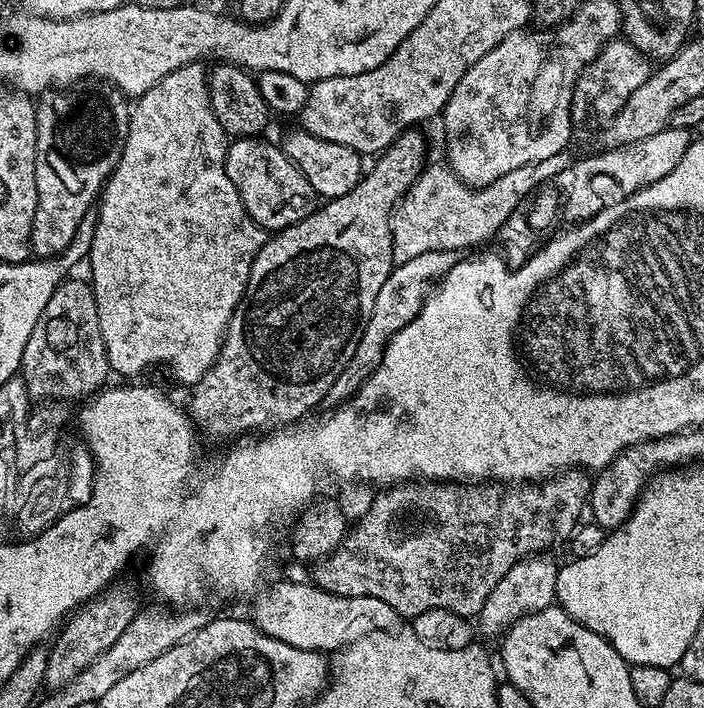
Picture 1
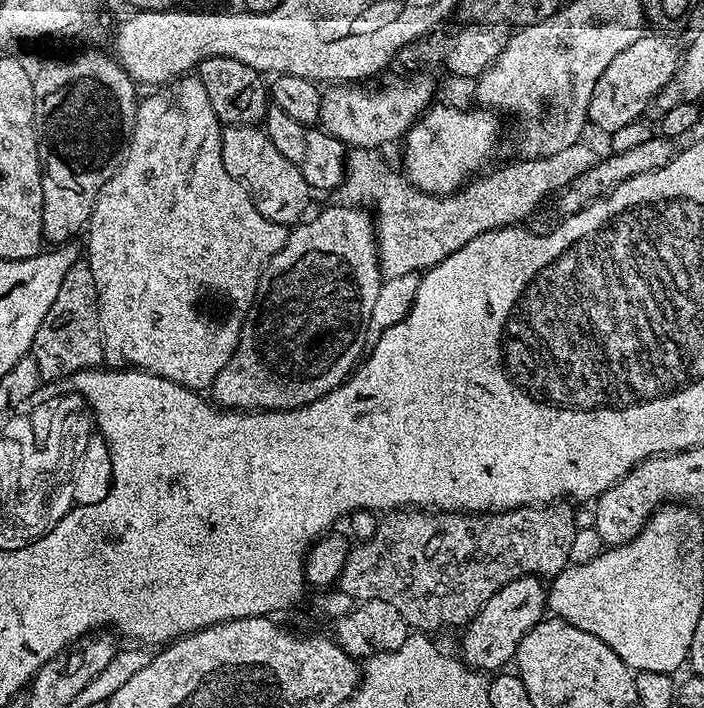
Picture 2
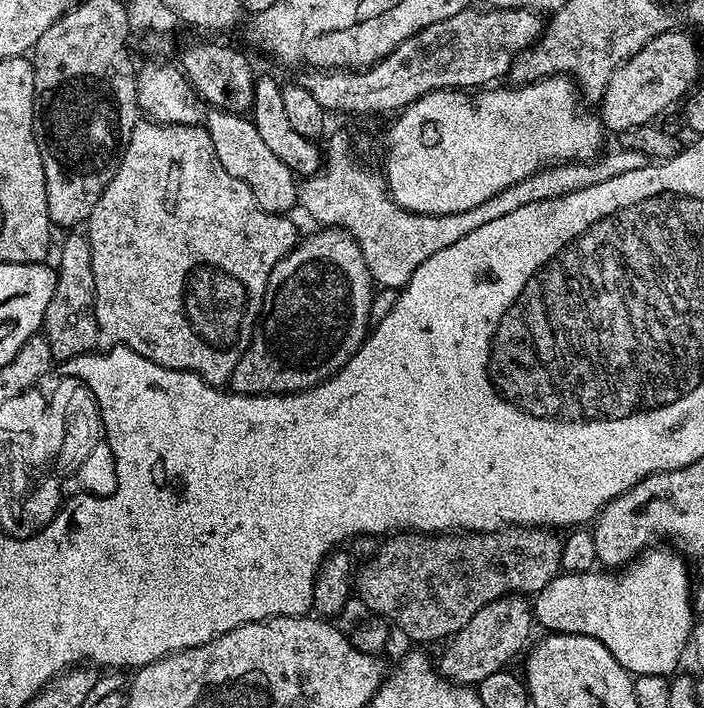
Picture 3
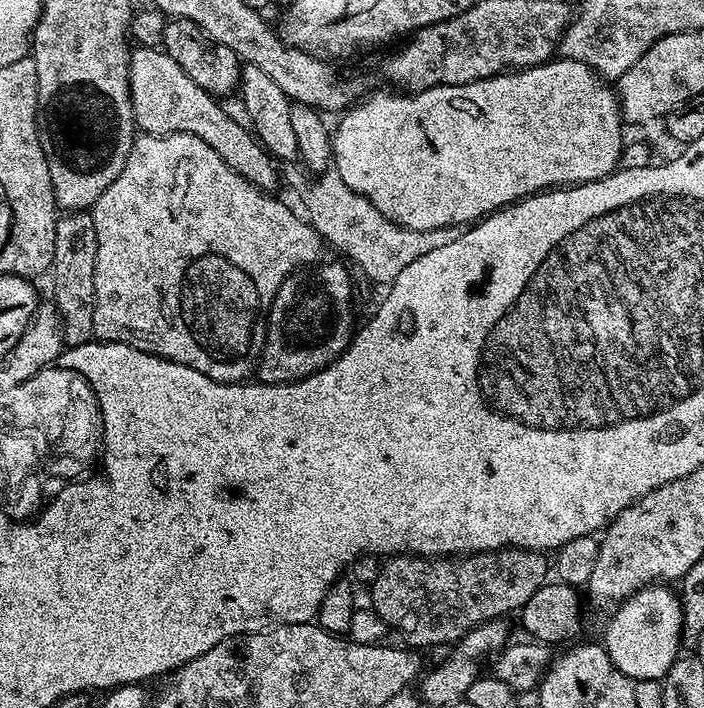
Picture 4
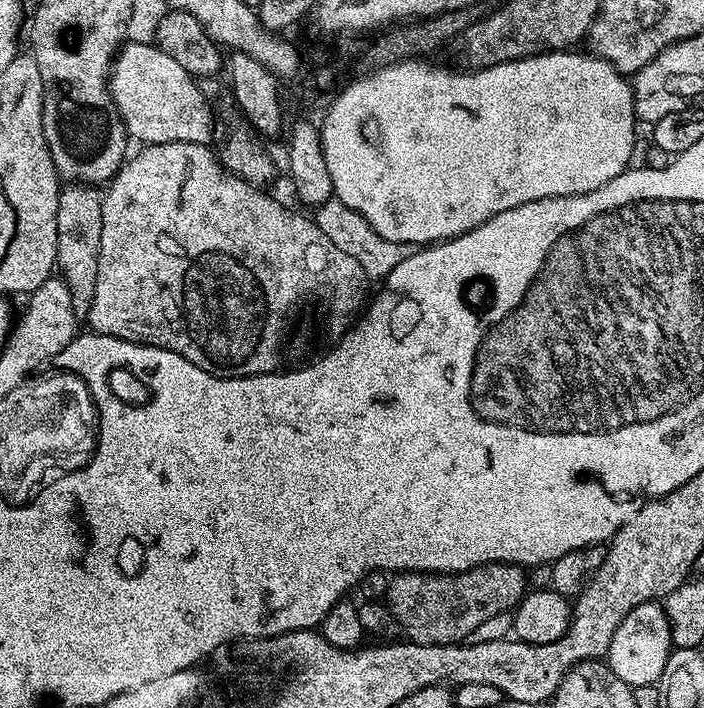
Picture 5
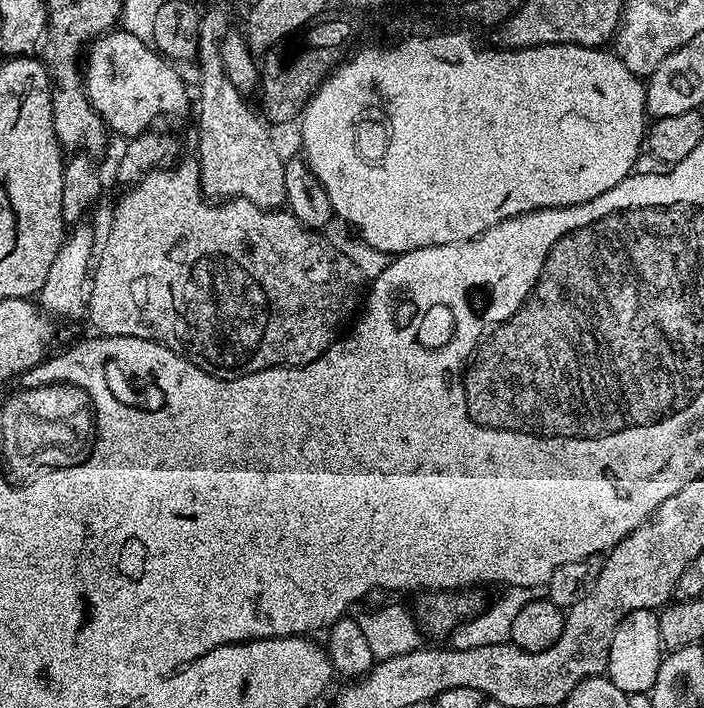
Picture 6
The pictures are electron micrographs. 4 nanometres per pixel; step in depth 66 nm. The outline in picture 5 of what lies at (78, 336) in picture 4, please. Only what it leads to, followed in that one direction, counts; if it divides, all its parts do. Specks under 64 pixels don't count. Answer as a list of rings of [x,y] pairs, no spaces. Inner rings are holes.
[[[65,183],[58,198],[58,254],[56,268],[62,273],[68,284],[72,301],[77,313],[87,313],[94,294],[98,278],[98,254],[102,238],[102,202],[101,189],[87,184]]]

